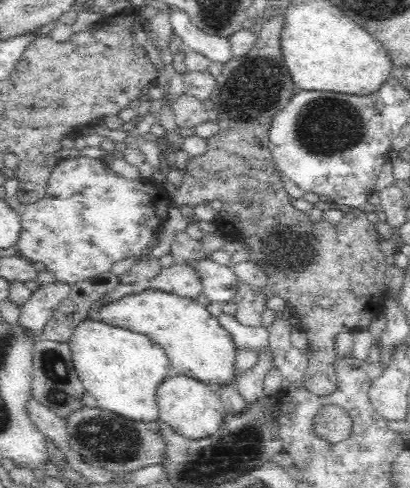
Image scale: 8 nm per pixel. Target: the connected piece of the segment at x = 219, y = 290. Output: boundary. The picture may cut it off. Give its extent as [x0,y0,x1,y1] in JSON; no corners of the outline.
[185,259,238,302]

